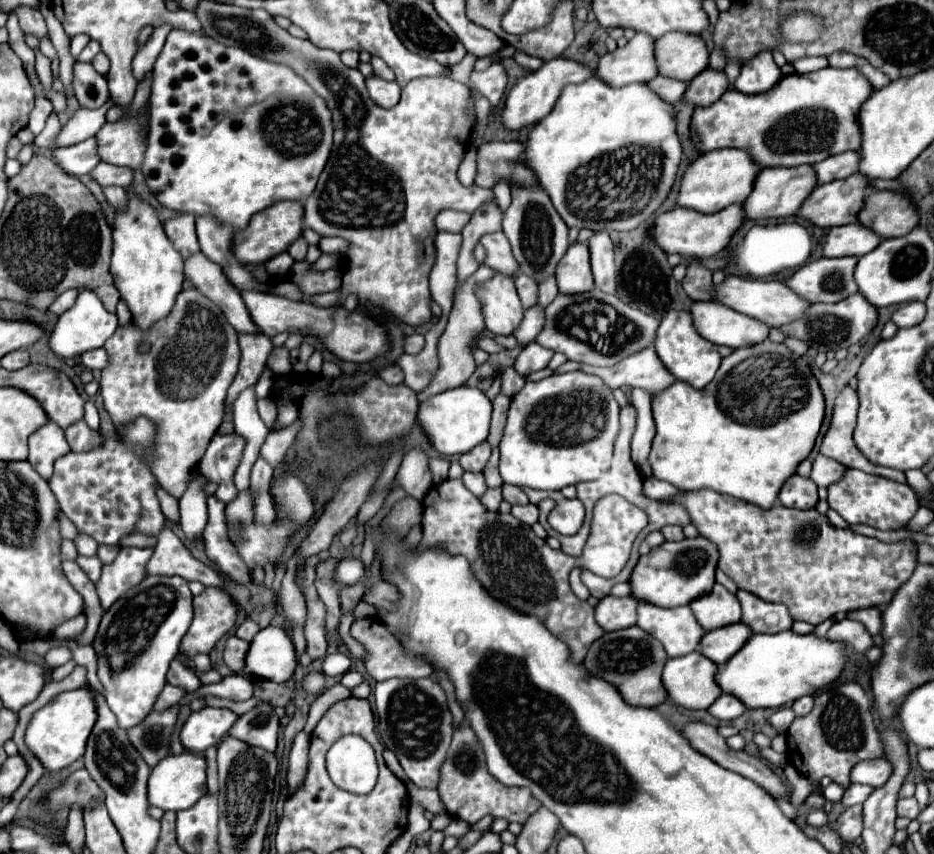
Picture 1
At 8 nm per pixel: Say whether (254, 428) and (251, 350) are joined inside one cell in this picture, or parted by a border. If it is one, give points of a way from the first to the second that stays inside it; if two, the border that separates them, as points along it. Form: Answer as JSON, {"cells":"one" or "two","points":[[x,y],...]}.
{"cells":"two","points":[[232,409],[235,405],[236,399],[240,396],[240,393],[248,389],[248,387],[253,387]]}

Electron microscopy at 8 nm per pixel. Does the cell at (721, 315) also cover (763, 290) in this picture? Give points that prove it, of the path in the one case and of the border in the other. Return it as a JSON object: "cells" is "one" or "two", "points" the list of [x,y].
{"cells":"two","points":[[712,300],[723,303],[730,307],[730,309],[738,311],[738,313],[743,313],[748,315],[748,317],[757,319],[771,328]]}

